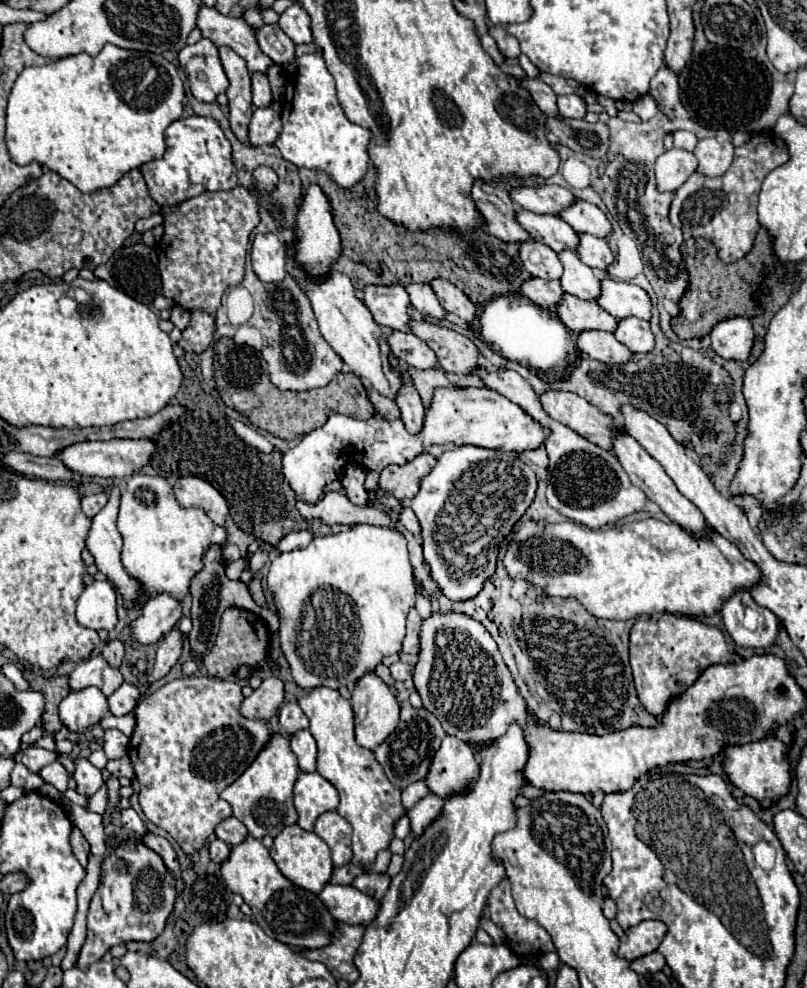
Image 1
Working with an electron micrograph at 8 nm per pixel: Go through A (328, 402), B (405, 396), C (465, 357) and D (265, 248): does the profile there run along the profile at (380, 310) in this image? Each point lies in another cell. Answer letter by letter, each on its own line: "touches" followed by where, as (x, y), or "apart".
A: apart
B: apart
C: touches (407, 325)
D: apart

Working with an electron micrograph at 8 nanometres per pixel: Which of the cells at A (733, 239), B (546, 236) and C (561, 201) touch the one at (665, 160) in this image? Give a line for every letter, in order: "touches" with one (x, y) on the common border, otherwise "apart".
A: touches (684, 181)
B: apart
C: apart

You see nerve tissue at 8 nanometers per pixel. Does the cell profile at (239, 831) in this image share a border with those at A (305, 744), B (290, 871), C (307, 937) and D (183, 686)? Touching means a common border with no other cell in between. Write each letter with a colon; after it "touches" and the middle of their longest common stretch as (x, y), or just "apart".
A: apart
B: apart
C: touches (239, 842)
D: touches (220, 822)

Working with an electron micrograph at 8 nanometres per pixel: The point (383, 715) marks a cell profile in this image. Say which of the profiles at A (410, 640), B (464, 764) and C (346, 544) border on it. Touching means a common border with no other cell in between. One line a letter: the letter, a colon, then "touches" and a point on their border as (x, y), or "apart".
A: apart
B: apart
C: touches (364, 675)

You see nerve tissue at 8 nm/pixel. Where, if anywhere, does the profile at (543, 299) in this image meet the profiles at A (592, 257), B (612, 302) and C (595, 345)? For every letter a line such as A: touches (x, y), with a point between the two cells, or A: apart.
A: apart
B: apart
C: apart

